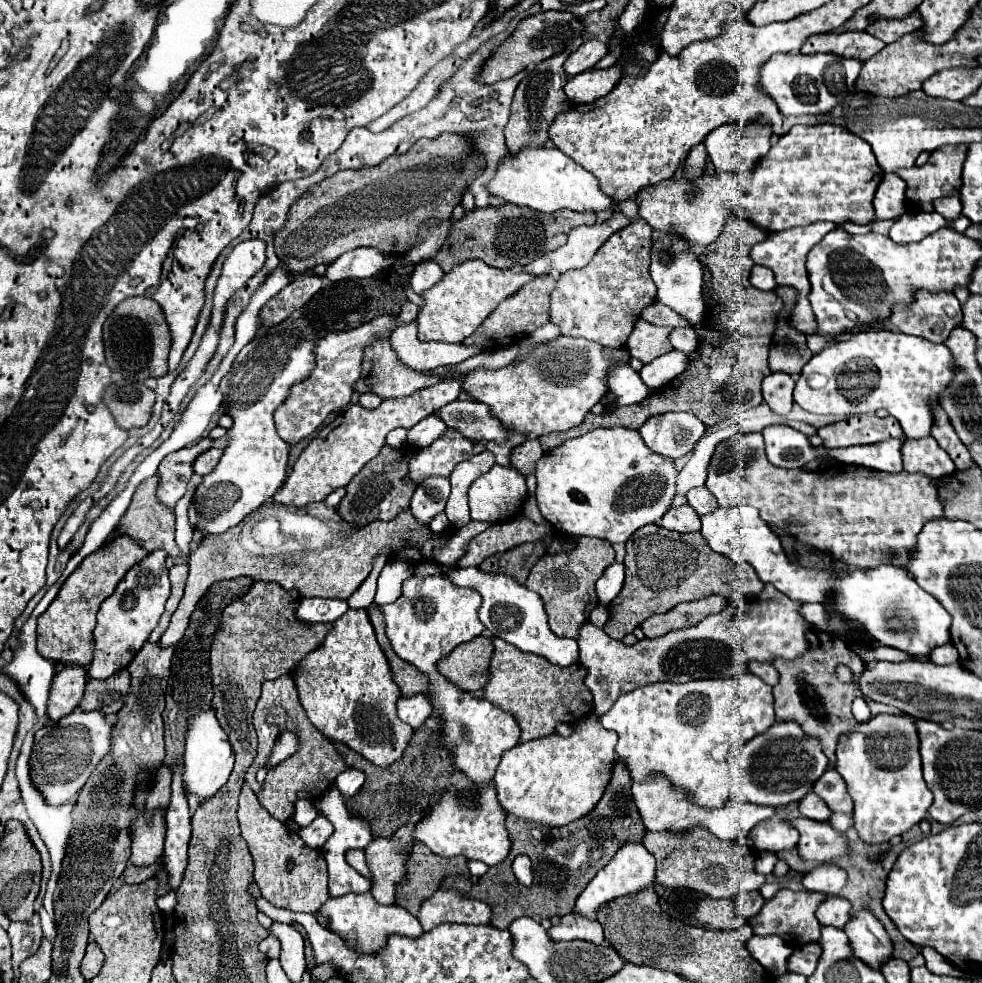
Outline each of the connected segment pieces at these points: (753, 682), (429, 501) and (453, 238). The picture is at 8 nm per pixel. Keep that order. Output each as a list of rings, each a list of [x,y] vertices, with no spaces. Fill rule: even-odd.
[[[752,673],[730,679],[700,679],[688,683],[654,683],[622,695],[614,707],[600,717],[604,729],[618,735],[616,755],[626,763],[632,781],[644,783],[654,775],[664,775],[674,787],[688,789],[688,799],[700,807],[724,807],[730,801],[728,757],[736,755],[744,743],[764,733],[776,723],[772,687]]]
[[[440,475],[426,477],[416,487],[416,491],[410,499],[410,509],[418,521],[430,523],[430,519],[434,515],[444,511],[448,495],[450,495],[450,479],[448,477],[440,477]]]
[[[504,203],[500,207],[472,209],[466,211],[462,219],[458,219],[440,251],[434,255],[434,261],[442,267],[442,271],[450,271],[454,265],[480,259],[490,267],[498,269],[514,269],[532,263],[534,259],[558,249],[566,243],[568,233],[578,225],[592,225],[596,221],[596,213],[584,211],[556,211],[556,213],[540,213],[526,207],[516,207],[512,203]]]

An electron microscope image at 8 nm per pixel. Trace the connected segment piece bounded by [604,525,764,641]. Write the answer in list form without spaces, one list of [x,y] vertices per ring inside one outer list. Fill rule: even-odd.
[[[644,525],[626,541],[626,581],[620,595],[608,605],[608,623],[604,631],[612,639],[622,639],[640,627],[650,615],[666,613],[678,603],[720,595],[726,601],[758,595],[764,585],[758,581],[752,567],[732,563],[720,553],[714,553],[702,533],[676,533],[658,525]]]

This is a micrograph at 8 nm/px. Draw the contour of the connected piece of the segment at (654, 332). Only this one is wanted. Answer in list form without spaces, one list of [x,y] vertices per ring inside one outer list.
[[[638,319],[634,325],[634,331],[626,343],[626,349],[634,359],[640,359],[642,363],[650,363],[656,357],[668,353],[672,349],[668,341],[668,333],[671,333],[670,327],[658,327]]]

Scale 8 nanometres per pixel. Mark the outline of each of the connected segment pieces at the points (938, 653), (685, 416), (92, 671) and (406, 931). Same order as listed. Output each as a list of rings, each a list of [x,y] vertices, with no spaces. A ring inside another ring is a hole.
[[[952,643],[944,645],[944,647],[938,647],[932,655],[930,655],[930,661],[932,663],[938,663],[938,665],[950,665],[950,663],[958,663],[958,651]]]
[[[664,413],[648,419],[640,435],[654,453],[678,459],[694,449],[704,431],[702,421],[692,413]]]
[[[146,555],[142,561],[130,567],[130,571],[122,577],[114,593],[104,599],[98,611],[98,623],[92,631],[94,659],[86,673],[90,679],[108,679],[116,671],[126,669],[130,665],[134,655],[142,649],[142,645],[148,641],[150,633],[158,625],[168,595],[170,581],[166,555]]]
[[[370,891],[360,893],[360,895],[348,893],[342,897],[334,897],[324,903],[324,909],[320,909],[320,913],[324,913],[330,919],[330,929],[334,933],[340,933],[340,937],[344,937],[350,947],[354,947],[362,953],[380,951],[390,933],[406,935],[406,937],[422,935],[422,927],[414,915],[408,915],[408,911],[404,911],[404,907],[396,907],[396,905],[386,907],[386,905],[376,903],[376,899],[372,897]]]

